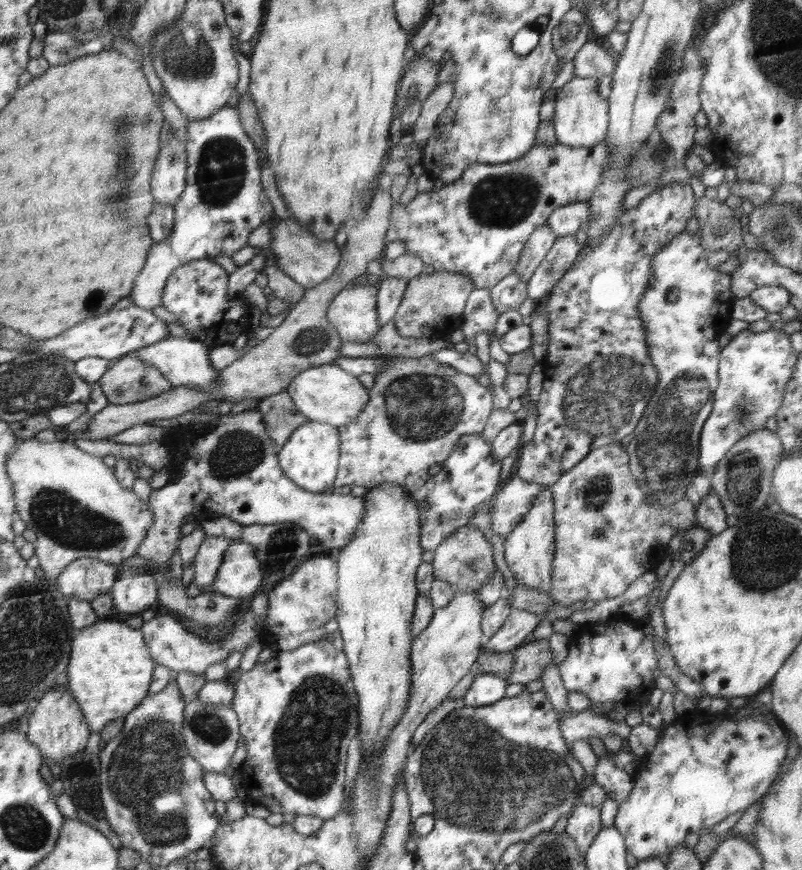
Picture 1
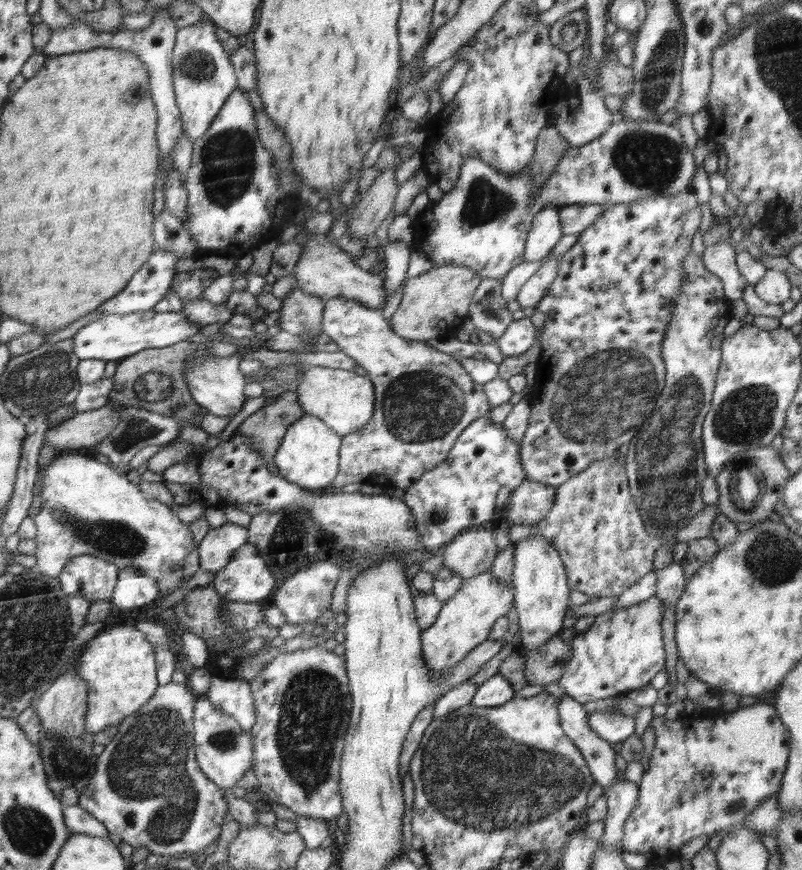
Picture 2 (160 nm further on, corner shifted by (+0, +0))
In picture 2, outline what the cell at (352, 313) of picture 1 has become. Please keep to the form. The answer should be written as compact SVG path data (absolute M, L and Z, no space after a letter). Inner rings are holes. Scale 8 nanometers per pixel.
M332 298L325 301L322 331L336 342L346 356L356 360L366 370L376 389L373 416L362 430L346 435L341 443L341 470L331 484L336 489L346 484L405 489L425 472L438 466L446 458L460 433L476 417L493 408L484 393L483 385L473 382L457 356L440 352L425 341L405 339L396 334L380 308L368 308L351 298Z

